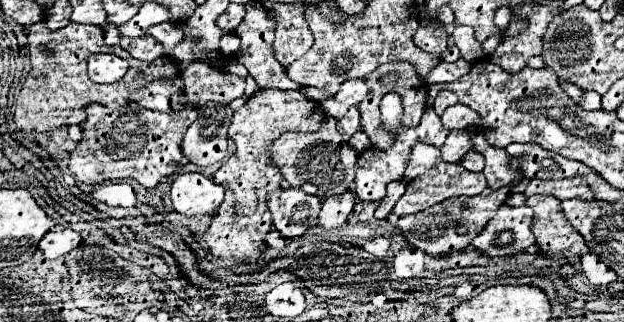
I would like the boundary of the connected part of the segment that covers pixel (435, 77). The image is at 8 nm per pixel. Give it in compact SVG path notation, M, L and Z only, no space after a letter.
M457 59L453 63L447 63L447 61L441 61L439 67L433 67L431 73L427 75L427 83L431 85L437 85L437 83L449 83L453 79L459 79L461 75L465 75L469 71L471 63L465 61L465 59Z

